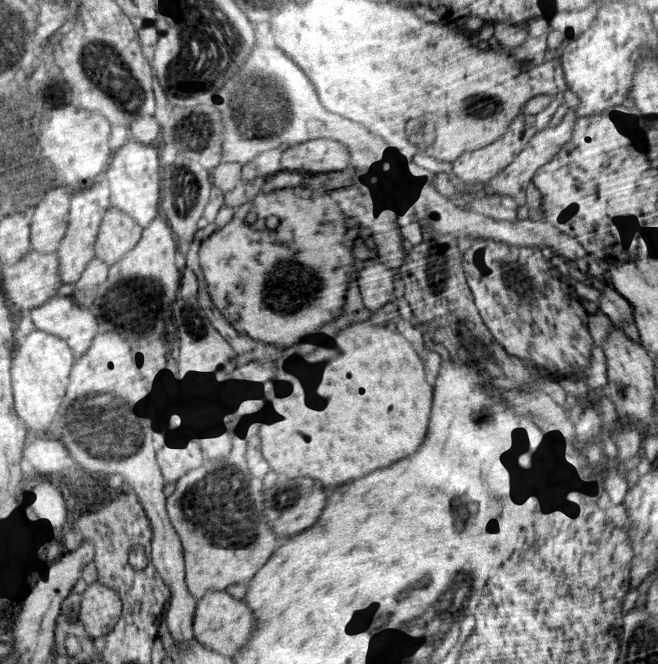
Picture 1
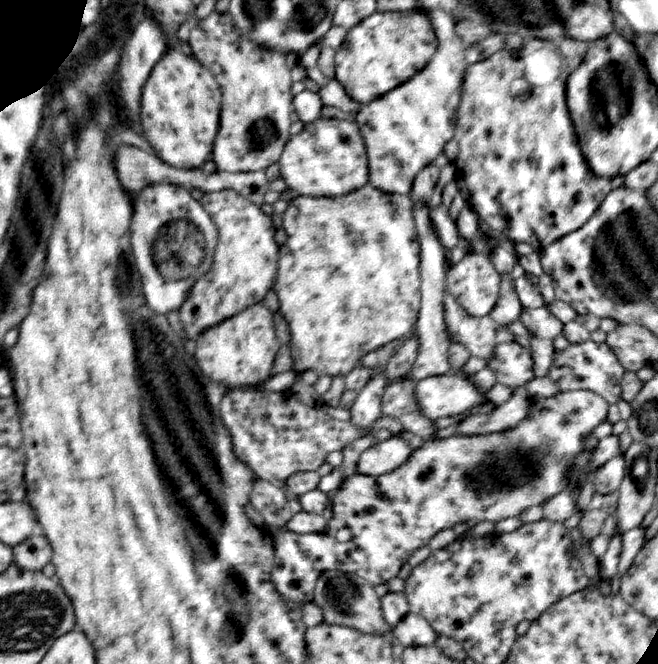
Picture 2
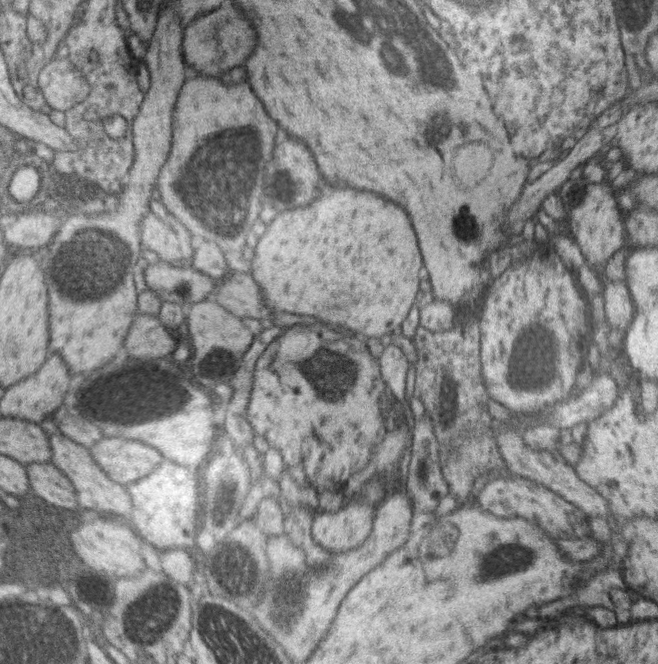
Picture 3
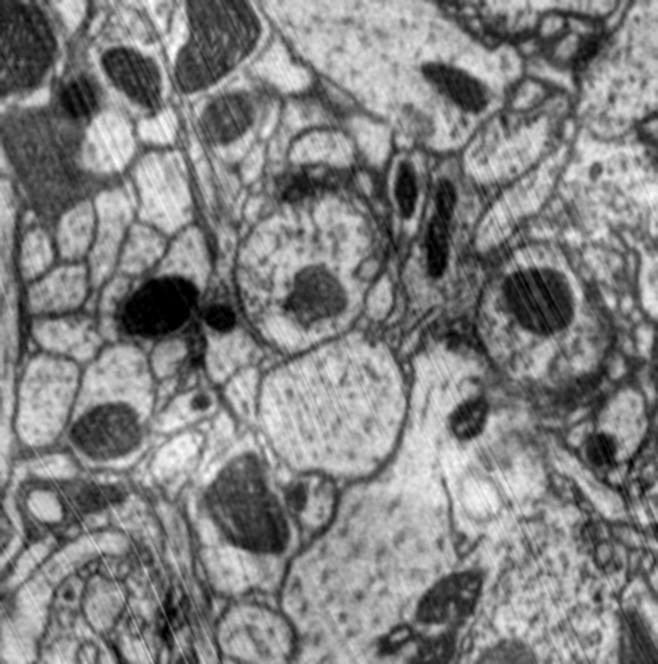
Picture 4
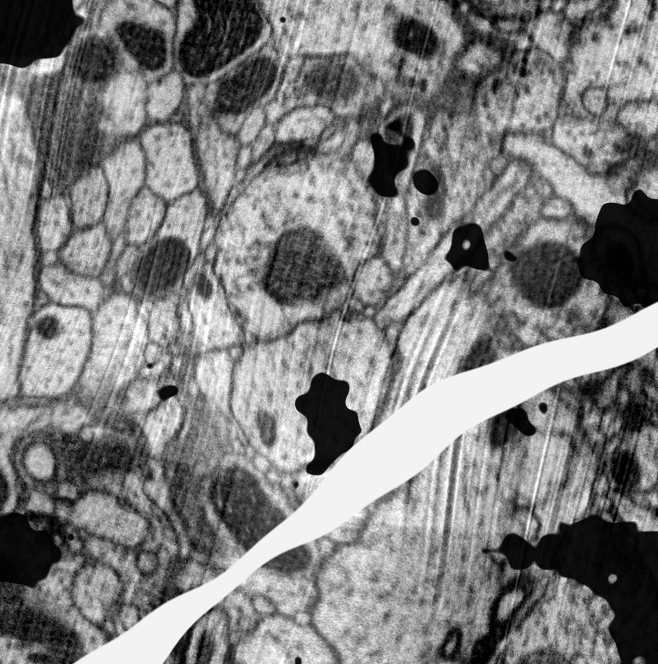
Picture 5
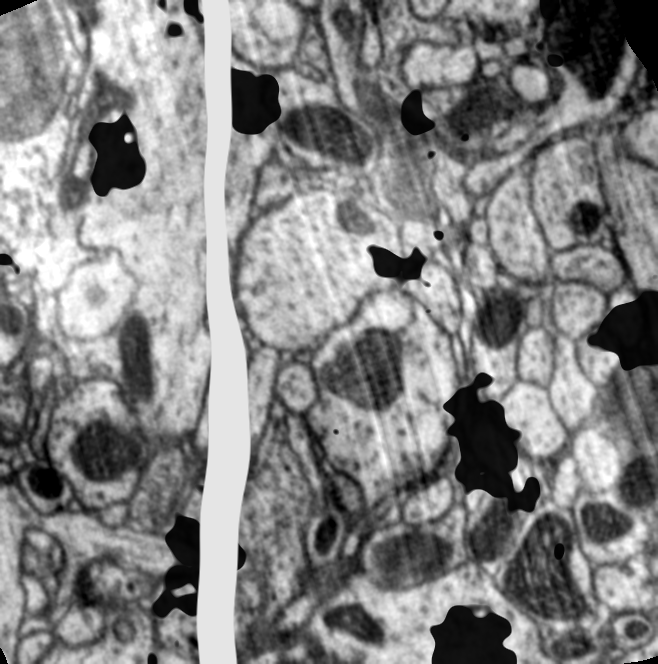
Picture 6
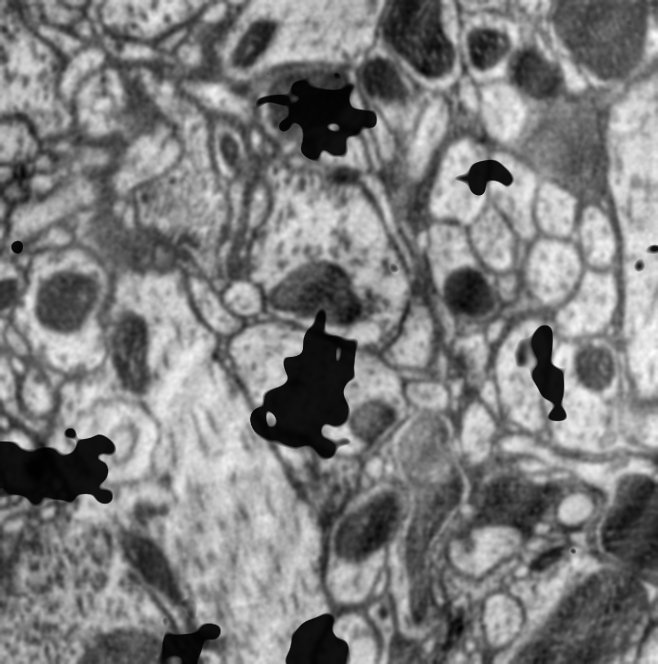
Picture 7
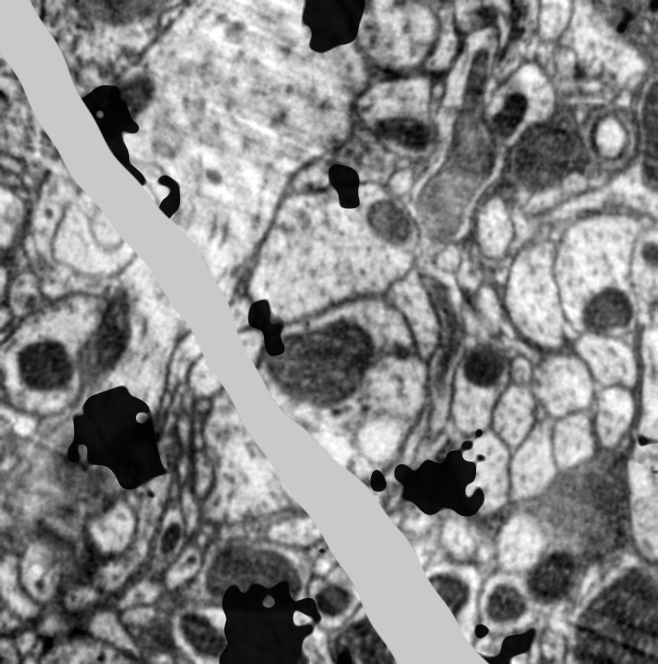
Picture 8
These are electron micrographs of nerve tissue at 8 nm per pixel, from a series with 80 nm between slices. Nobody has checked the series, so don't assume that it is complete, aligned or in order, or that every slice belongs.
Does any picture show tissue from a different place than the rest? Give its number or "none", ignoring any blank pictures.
2

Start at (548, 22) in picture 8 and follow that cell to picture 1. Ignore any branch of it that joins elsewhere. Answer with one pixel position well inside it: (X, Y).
(101, 608)

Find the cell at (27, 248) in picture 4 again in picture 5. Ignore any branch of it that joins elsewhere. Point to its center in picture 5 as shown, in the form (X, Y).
(56, 221)

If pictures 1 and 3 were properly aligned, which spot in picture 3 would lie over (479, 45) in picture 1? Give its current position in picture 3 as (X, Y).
(526, 618)

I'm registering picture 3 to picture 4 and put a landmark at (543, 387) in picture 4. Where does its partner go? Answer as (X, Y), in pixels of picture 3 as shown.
(531, 259)

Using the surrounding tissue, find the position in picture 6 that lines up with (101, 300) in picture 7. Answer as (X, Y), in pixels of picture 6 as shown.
(125, 441)

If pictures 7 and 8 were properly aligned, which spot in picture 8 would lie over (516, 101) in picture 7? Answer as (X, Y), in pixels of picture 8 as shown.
(543, 546)

